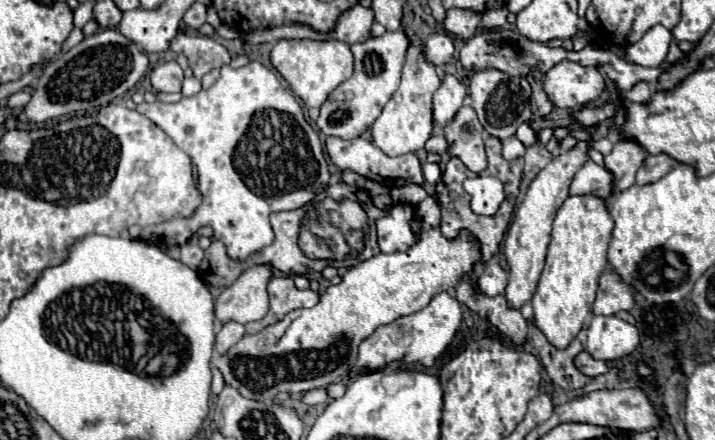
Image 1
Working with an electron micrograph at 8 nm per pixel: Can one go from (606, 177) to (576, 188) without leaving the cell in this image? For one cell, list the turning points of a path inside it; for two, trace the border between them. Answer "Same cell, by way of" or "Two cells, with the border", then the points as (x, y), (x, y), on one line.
Same cell, by way of (584, 177)

